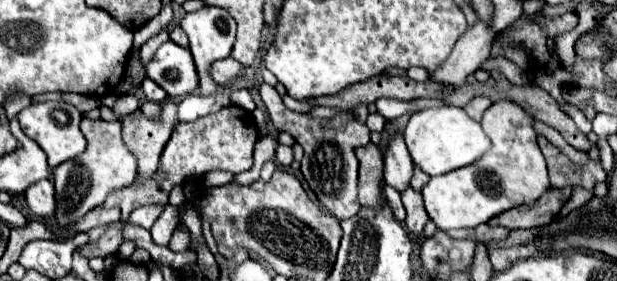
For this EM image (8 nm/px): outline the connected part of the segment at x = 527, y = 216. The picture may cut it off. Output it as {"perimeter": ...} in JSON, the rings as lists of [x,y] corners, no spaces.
{"perimeter":[[[571,187],[549,189],[547,193],[543,193],[543,197],[539,197],[539,201],[531,205],[521,205],[517,209],[509,209],[493,217],[489,225],[503,225],[509,229],[533,229],[549,225],[569,197],[571,197]]]}

